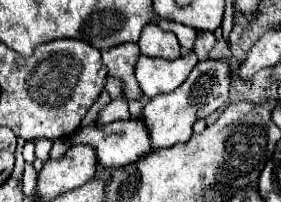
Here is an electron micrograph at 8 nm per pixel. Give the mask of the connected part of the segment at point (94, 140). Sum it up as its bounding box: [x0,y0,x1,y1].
[74,118,150,168]

